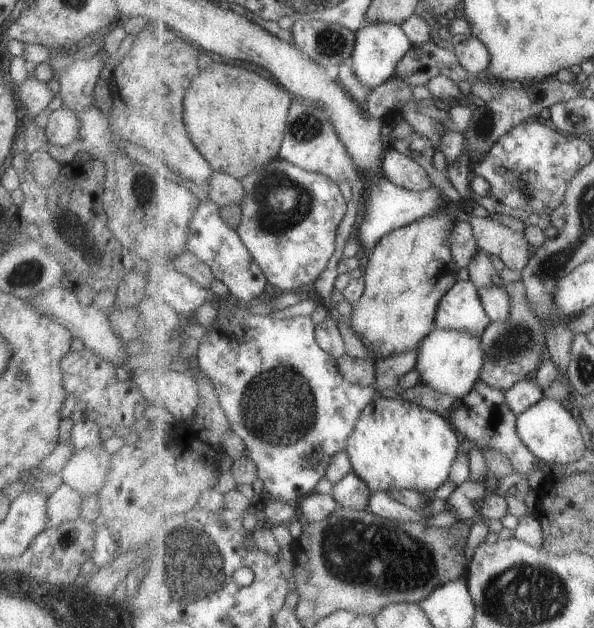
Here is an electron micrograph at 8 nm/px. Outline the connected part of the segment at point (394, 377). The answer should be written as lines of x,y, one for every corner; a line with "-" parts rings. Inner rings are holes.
418,348
407,354
395,355
382,363
378,363
377,382
373,390
379,392
400,384
402,379
417,369
420,352

